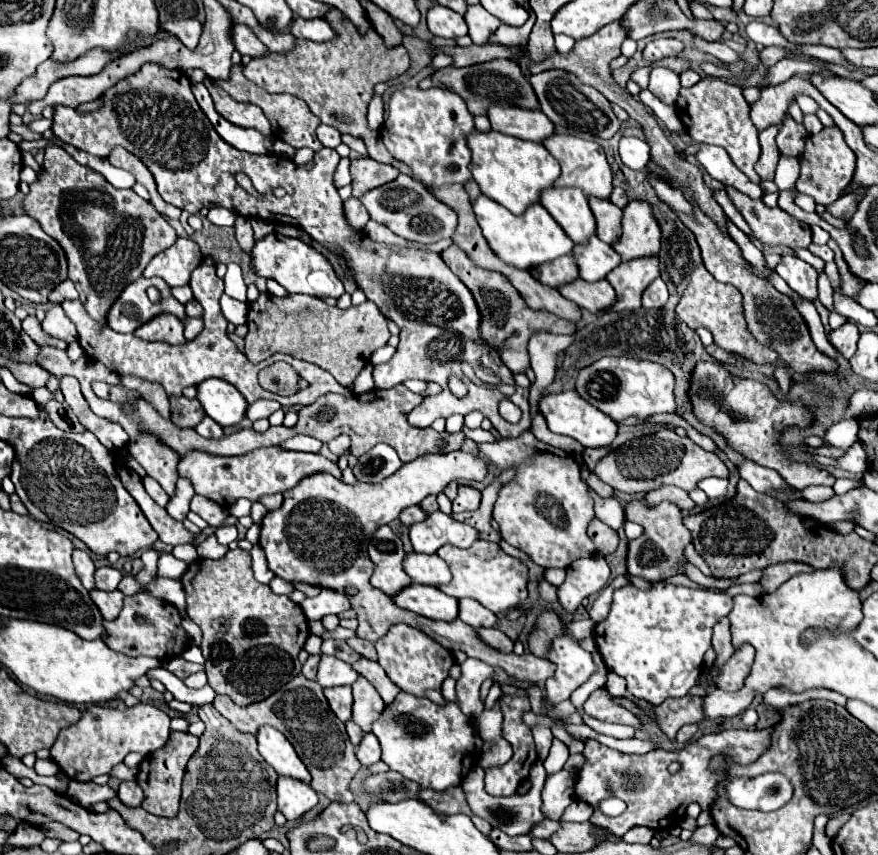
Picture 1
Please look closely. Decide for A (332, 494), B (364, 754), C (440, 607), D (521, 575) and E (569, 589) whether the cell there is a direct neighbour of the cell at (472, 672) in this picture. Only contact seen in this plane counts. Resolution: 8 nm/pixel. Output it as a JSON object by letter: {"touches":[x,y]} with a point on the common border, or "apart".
{"A":{"touches":[482,660]},"B":"apart","C":"apart","D":"apart","E":"apart"}

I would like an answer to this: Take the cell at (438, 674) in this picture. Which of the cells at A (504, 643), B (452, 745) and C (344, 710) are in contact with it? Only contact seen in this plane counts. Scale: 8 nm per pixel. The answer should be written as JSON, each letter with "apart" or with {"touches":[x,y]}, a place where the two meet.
{"A":"apart","B":{"touches":[423,697]},"C":"apart"}

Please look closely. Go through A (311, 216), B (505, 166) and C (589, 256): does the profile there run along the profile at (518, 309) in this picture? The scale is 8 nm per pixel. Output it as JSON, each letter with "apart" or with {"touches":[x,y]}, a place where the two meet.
{"A":{"touches":[480,314]},"B":"apart","C":"apart"}

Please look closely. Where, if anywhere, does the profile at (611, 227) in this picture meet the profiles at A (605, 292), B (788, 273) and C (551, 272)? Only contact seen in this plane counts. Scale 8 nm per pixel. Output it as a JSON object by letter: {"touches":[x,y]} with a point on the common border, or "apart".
{"A":"apart","B":"apart","C":"apart"}

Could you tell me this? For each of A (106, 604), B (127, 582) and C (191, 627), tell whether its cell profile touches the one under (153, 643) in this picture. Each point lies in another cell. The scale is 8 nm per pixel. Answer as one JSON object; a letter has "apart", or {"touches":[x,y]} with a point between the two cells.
{"A":{"touches":[120,611]},"B":{"touches":[136,593]},"C":{"touches":[184,629]}}

